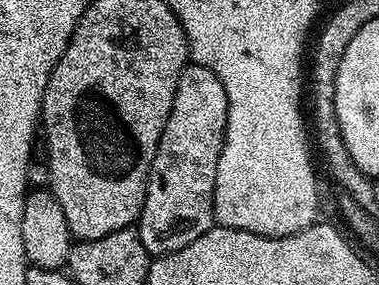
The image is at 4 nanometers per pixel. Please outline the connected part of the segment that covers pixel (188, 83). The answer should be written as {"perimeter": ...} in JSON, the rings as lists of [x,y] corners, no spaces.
{"perimeter":[[[187,64],[178,79],[174,107],[160,136],[158,151],[148,172],[144,206],[138,218],[142,247],[153,258],[178,251],[214,225],[214,187],[218,159],[224,146],[224,89],[201,65]]]}

